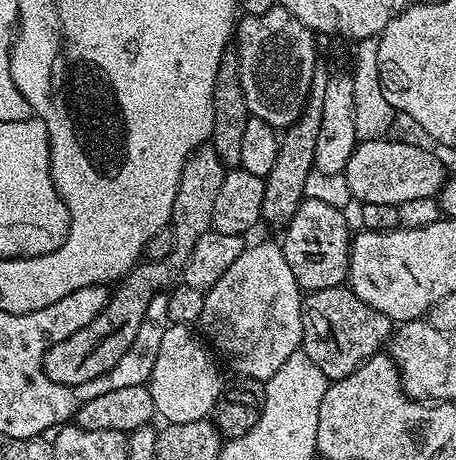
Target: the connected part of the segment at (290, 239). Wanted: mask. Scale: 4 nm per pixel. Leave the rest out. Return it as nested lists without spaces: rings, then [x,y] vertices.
[[[304,198],[291,221],[284,228],[285,239],[280,240],[281,252],[295,273],[295,281],[302,292],[342,286],[349,277],[349,244],[351,230],[345,220],[346,212],[325,201]]]

